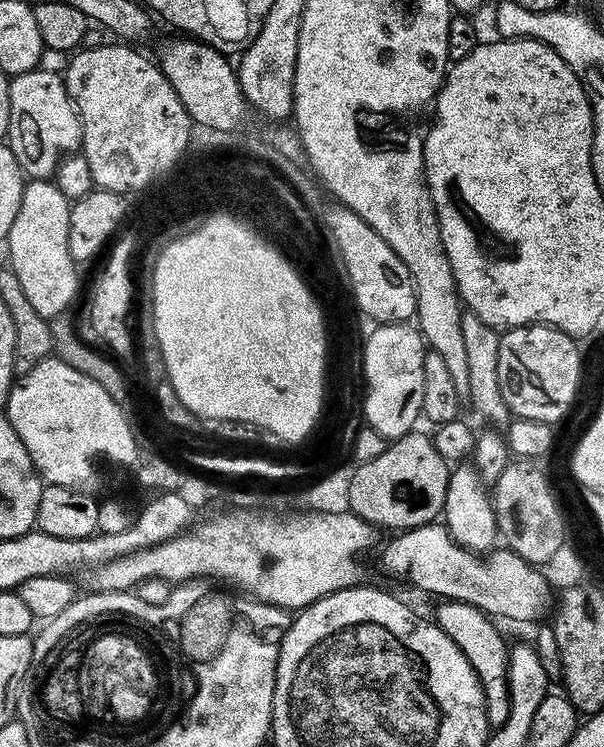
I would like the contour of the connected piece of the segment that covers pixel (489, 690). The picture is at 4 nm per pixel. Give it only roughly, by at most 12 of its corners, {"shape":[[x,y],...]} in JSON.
{"shape":[[461,600],[434,622],[466,654],[489,725],[510,714],[510,644],[497,621]]}

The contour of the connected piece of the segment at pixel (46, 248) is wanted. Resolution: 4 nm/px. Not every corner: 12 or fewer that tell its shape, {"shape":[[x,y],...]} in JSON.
{"shape":[[29,179],[6,241],[38,314],[67,313],[80,280],[70,201]]}

